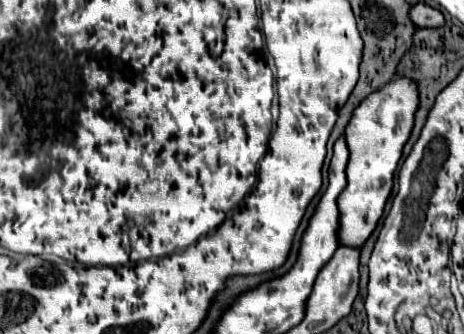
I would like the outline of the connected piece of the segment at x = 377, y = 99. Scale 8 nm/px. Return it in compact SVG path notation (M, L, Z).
M409 78L391 80L385 88L369 94L353 112L353 118L345 130L345 142L349 148L347 188L337 198L339 206L339 246L361 248L375 230L385 202L393 188L393 172L401 158L401 150L411 134L415 110L419 106L417 84Z

